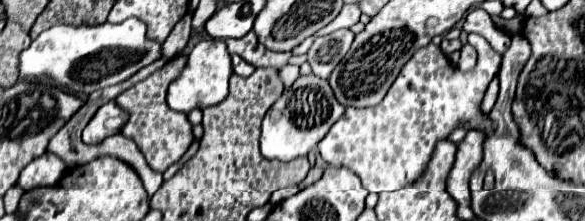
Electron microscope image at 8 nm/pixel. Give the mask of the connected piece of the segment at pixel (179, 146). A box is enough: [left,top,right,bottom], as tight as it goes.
[115,55,193,173]

